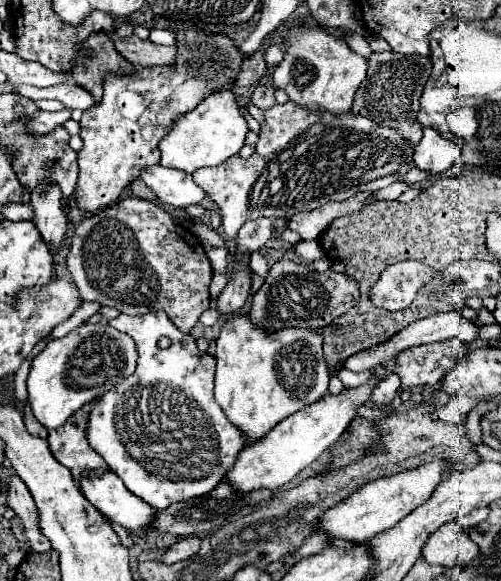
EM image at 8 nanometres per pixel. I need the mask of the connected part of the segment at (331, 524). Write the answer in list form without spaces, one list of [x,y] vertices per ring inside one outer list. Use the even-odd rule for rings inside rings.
[[[434,460],[394,476],[374,480],[364,488],[360,488],[358,492],[354,492],[350,498],[342,500],[342,504],[322,514],[318,528],[326,532],[330,538],[344,538],[350,542],[368,542],[378,532],[394,528],[414,508],[422,506],[430,498],[434,488],[448,476],[448,470],[450,470],[450,460]]]

